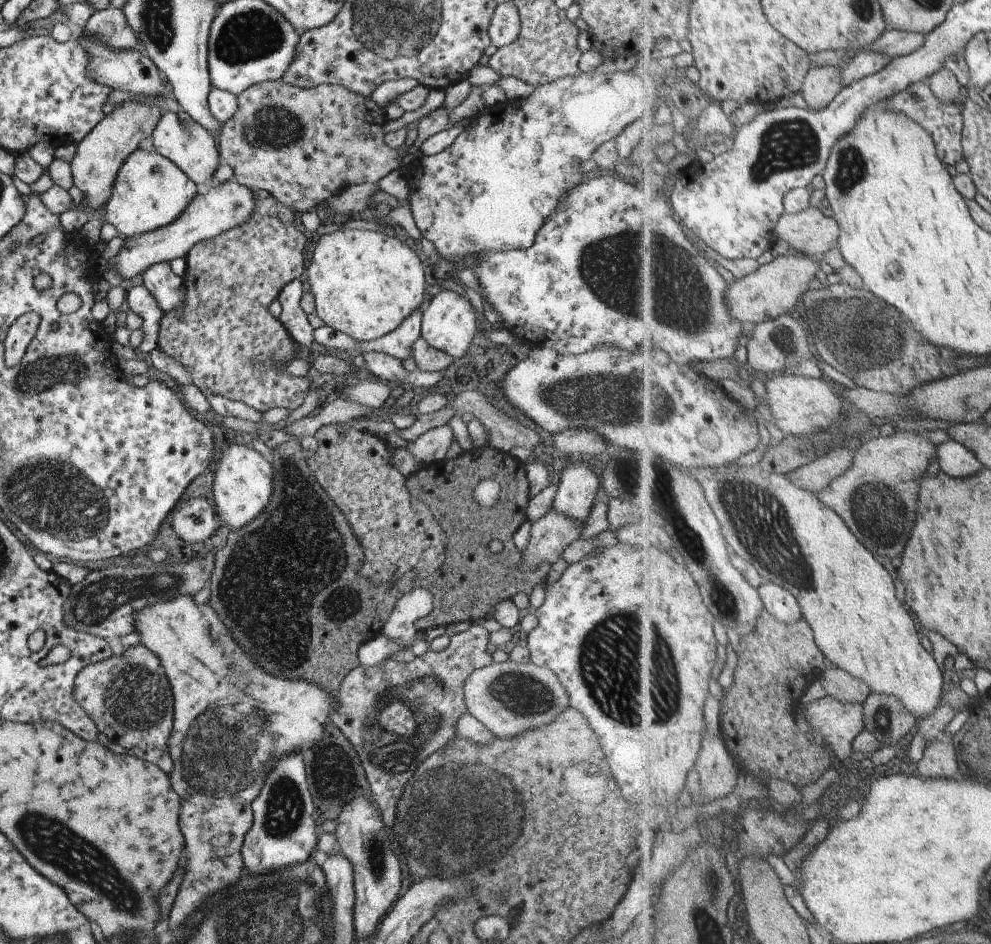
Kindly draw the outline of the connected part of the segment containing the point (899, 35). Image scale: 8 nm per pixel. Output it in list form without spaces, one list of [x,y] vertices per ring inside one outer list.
[[[887,30],[867,50],[881,51],[891,58],[911,55],[926,43],[926,34],[918,32]]]

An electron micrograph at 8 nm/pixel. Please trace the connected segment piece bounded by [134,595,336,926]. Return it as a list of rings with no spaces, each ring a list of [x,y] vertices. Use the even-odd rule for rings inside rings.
[[[179,595],[177,598],[169,599],[164,603],[157,603],[141,609],[134,614],[134,630],[140,634],[140,643],[149,649],[158,659],[167,677],[168,683],[172,690],[172,727],[167,740],[167,750],[169,758],[172,760],[172,767],[169,771],[168,782],[170,787],[177,793],[180,800],[178,827],[184,838],[183,858],[185,860],[185,880],[179,886],[177,898],[173,902],[171,914],[169,914],[169,924],[181,924],[183,916],[189,916],[197,906],[201,906],[205,902],[205,898],[209,896],[209,892],[217,892],[219,886],[227,886],[229,882],[235,882],[243,864],[241,864],[241,856],[239,856],[239,848],[241,848],[241,840],[252,823],[252,810],[250,802],[257,796],[259,789],[264,781],[266,772],[274,767],[274,762],[285,753],[302,750],[303,747],[310,747],[316,740],[321,738],[323,723],[327,720],[331,710],[336,707],[336,703],[321,687],[308,683],[307,681],[299,682],[299,680],[283,680],[283,678],[273,678],[267,676],[265,672],[257,670],[253,666],[253,662],[249,660],[249,656],[243,654],[243,650],[236,644],[232,638],[225,632],[223,624],[214,610],[209,606],[197,605],[193,603],[192,597],[189,595]],[[171,918],[177,918],[177,922],[173,924]]]

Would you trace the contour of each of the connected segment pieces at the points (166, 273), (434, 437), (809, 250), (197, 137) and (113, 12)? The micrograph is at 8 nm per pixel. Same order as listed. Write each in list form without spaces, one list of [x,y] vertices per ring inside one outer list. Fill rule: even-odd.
[[[169,262],[153,263],[140,275],[142,285],[156,300],[159,316],[181,305],[181,300],[184,298],[184,286],[182,280],[171,271]]]
[[[445,423],[421,433],[414,441],[408,442],[404,449],[423,463],[428,463],[444,458],[452,438],[451,427]]]
[[[809,207],[799,214],[783,213],[777,226],[775,226],[774,233],[775,239],[782,239],[787,242],[787,254],[796,252],[813,258],[837,247],[840,224],[834,216],[831,218],[825,216],[825,212],[821,212],[821,207]]]
[[[167,111],[159,117],[158,123],[150,135],[154,151],[173,162],[197,188],[207,189],[211,186],[213,173],[222,163],[215,135],[203,128],[196,120],[171,111]]]
[[[111,6],[95,11],[82,29],[81,36],[92,36],[117,50],[136,49],[136,34],[129,28],[121,9]]]

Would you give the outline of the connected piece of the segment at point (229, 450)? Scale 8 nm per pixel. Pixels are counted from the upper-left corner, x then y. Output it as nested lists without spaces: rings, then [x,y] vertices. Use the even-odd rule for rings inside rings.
[[[247,439],[231,443],[221,452],[213,472],[212,494],[215,514],[231,528],[239,528],[255,518],[269,502],[272,490],[272,468],[264,455],[255,451]]]

